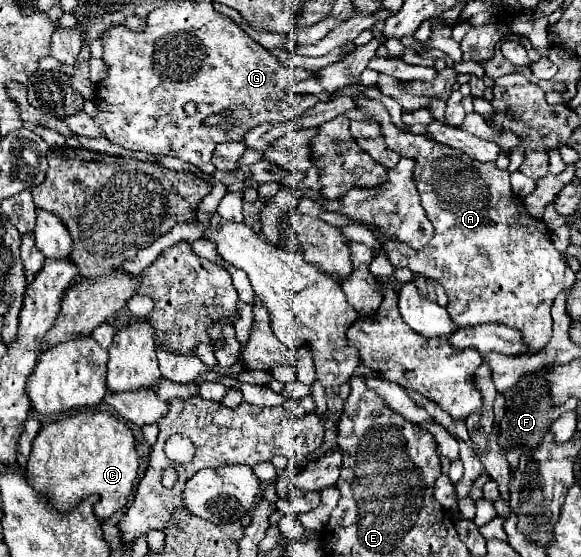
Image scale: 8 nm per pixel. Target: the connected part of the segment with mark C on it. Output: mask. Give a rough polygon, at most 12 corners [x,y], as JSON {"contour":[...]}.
{"contour":[[108,411],[42,423],[28,481],[58,511],[128,503],[140,457]]}

